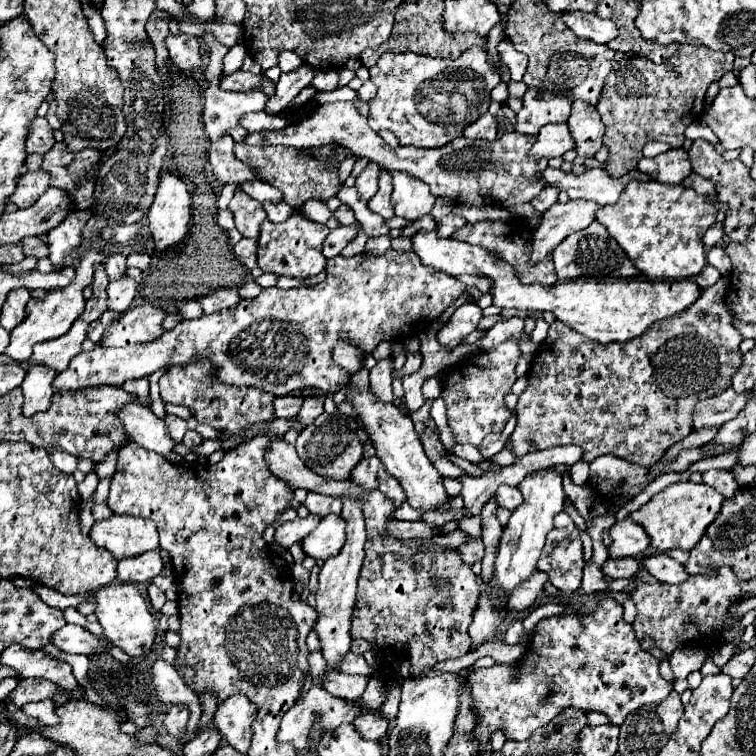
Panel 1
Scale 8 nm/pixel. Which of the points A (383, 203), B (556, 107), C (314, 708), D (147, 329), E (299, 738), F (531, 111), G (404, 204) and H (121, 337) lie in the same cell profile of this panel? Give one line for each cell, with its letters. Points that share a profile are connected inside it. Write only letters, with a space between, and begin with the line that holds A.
A
B F
C E
D H
G

